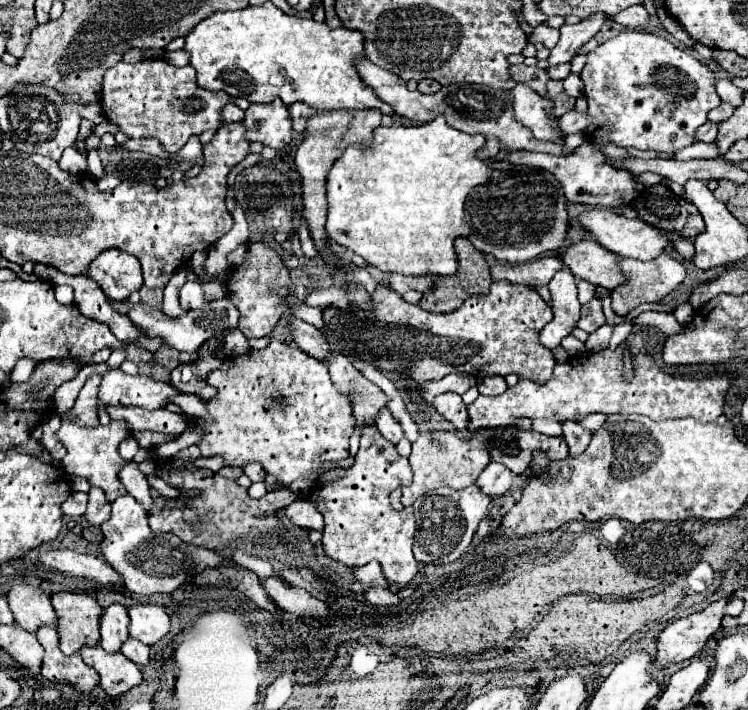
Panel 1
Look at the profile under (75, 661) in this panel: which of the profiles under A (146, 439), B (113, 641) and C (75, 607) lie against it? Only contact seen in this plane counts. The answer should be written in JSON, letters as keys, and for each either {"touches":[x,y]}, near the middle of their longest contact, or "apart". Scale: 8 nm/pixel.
{"A":"apart","B":"apart","C":{"touches":[60,647]}}

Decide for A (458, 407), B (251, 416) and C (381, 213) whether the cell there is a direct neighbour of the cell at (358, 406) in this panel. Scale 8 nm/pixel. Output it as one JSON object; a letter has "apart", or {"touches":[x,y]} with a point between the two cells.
{"A":"apart","B":{"touches":[350,406]},"C":"apart"}

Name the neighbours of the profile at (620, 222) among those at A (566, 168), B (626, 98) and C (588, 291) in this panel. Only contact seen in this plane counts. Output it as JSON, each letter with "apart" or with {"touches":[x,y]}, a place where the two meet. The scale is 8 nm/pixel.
{"A":{"touches":[602,207]},"B":"apart","C":"apart"}

